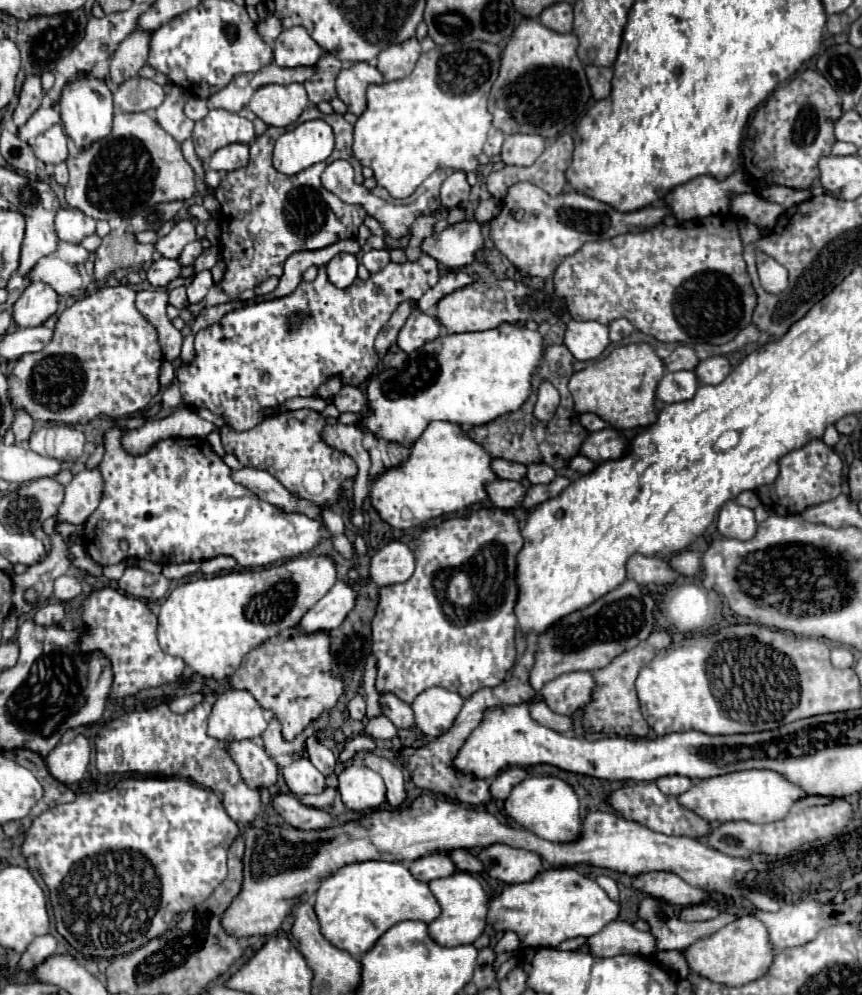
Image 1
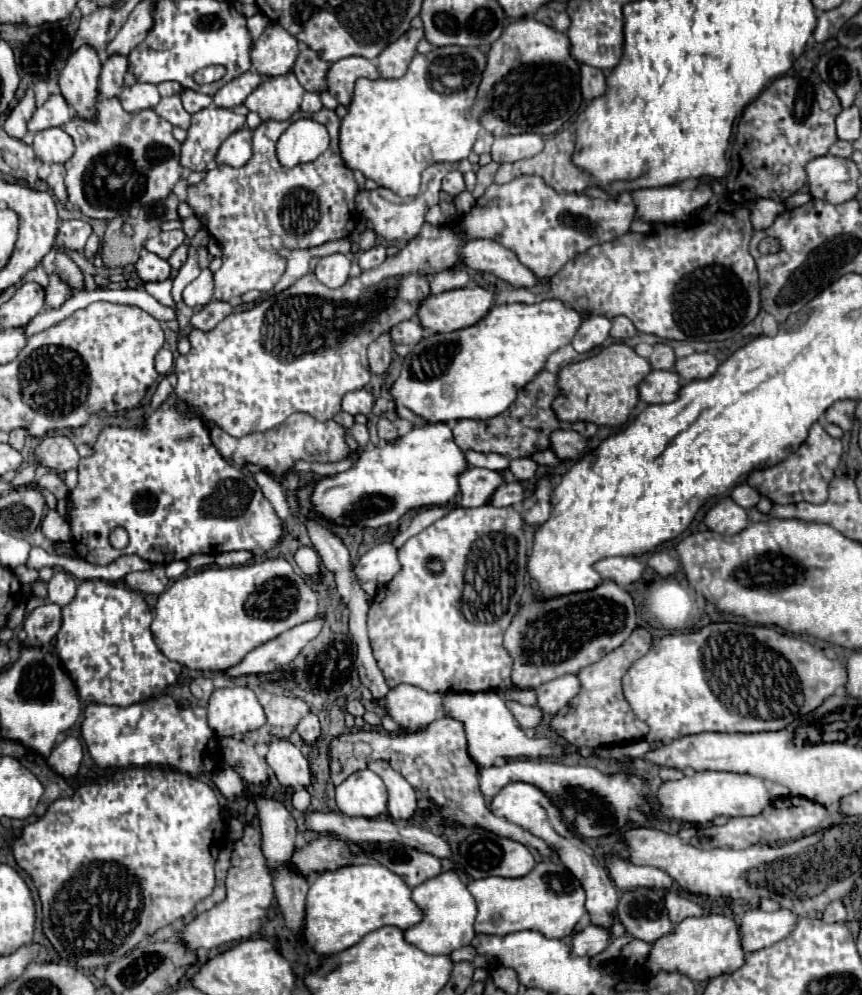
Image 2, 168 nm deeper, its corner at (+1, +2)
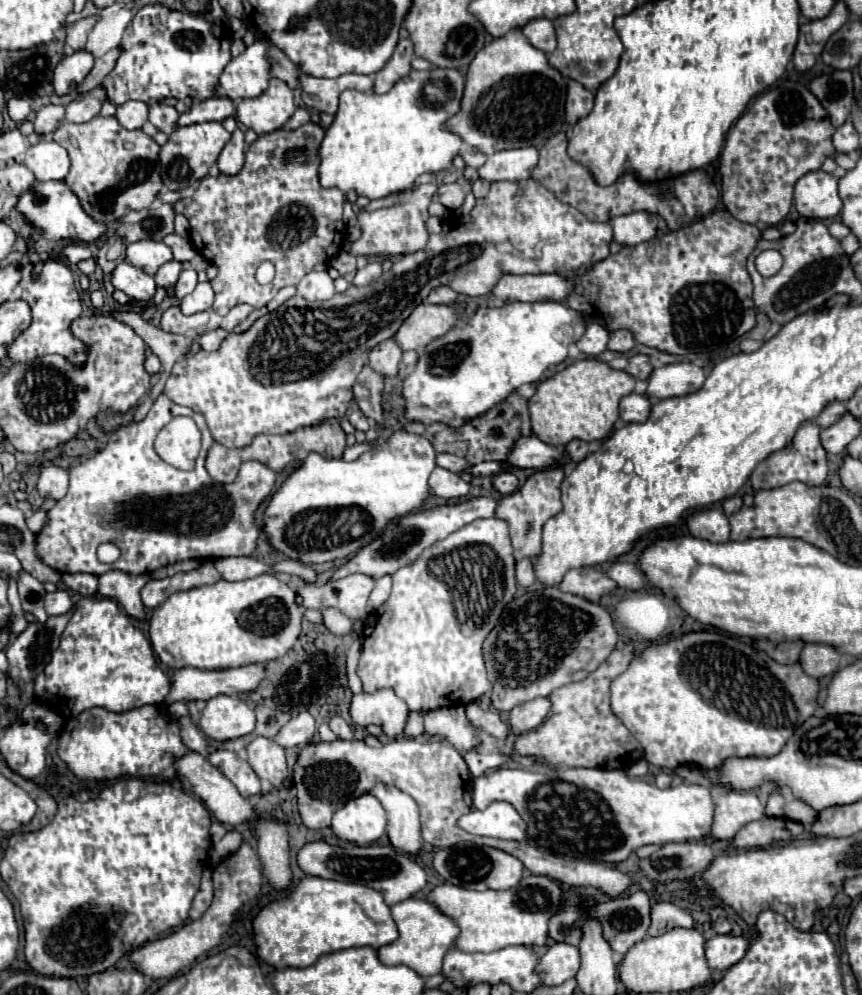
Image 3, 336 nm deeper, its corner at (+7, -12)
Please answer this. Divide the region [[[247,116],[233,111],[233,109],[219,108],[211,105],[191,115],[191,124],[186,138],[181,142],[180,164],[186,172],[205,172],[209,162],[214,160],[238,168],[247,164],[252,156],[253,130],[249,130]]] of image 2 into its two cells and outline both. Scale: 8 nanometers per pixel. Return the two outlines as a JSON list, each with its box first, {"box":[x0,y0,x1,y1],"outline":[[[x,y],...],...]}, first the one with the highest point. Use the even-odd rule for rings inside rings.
[{"box":[180,105,247,172],"outline":[[[215,105],[203,108],[191,115],[191,124],[187,130],[186,138],[181,142],[180,164],[183,169],[186,172],[205,172],[207,164],[215,160],[222,142],[233,132],[247,127],[246,122],[247,116],[236,113],[233,109],[219,108]]]},{"box":[215,127,253,168],"outline":[[[248,127],[233,132],[222,142],[215,156],[215,161],[220,164],[226,164],[233,168],[238,168],[247,164],[252,156],[252,138],[253,130]]]}]

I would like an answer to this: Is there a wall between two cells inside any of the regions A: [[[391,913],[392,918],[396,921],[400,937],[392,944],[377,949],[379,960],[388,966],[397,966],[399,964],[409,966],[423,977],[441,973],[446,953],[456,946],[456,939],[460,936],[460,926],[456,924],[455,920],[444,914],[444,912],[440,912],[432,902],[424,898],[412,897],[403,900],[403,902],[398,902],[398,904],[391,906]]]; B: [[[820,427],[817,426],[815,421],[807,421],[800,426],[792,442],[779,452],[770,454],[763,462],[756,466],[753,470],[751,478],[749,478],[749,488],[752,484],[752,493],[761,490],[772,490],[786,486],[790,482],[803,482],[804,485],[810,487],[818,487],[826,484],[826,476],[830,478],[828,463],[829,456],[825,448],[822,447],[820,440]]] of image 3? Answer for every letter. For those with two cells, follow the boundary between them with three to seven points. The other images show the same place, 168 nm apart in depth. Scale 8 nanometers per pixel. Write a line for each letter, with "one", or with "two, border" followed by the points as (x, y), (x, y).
A: one
B: one

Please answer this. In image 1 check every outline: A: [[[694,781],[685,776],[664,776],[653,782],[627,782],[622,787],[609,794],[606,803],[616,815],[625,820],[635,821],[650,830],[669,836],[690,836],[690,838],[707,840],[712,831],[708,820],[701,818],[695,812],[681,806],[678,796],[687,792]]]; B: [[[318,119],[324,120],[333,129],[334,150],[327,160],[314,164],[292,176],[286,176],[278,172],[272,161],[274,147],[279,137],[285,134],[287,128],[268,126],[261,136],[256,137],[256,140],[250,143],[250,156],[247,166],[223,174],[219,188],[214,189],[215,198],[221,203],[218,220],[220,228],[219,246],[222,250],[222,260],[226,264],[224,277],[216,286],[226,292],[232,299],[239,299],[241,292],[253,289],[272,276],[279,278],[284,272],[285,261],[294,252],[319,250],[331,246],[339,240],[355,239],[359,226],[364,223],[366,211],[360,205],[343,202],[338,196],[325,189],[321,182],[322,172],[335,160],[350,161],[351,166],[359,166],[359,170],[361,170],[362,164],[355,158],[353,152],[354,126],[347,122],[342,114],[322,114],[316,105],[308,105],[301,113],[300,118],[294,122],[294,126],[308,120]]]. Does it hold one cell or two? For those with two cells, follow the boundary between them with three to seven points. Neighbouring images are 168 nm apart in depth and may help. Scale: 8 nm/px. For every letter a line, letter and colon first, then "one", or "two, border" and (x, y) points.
A: two, border (656, 781), (656, 785), (664, 793), (677, 797)
B: one

